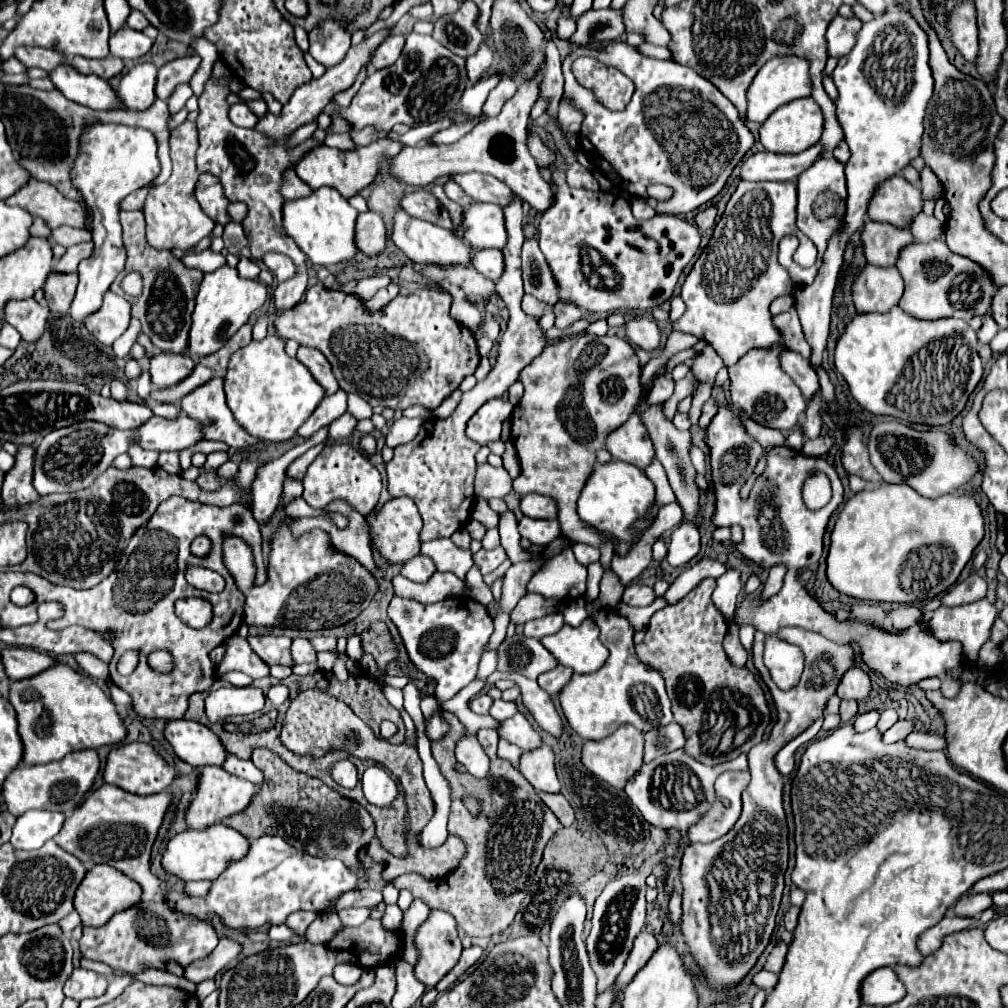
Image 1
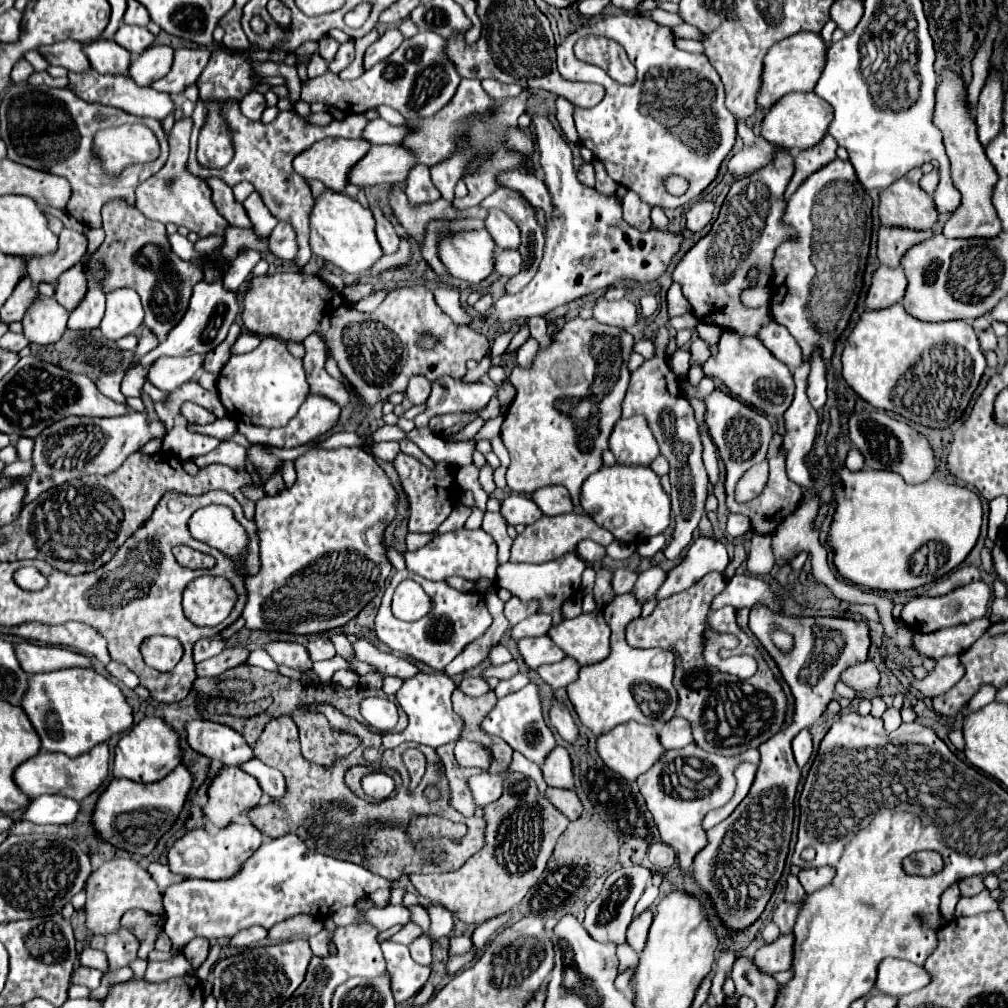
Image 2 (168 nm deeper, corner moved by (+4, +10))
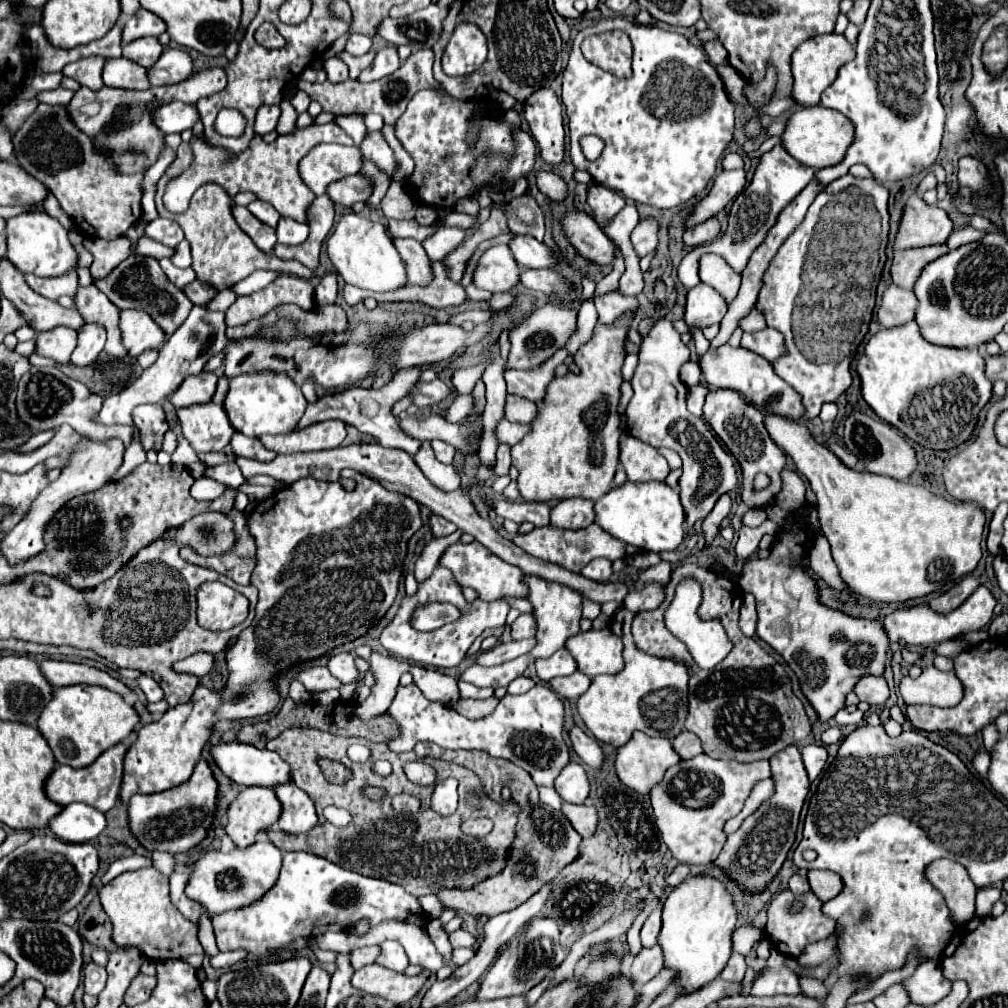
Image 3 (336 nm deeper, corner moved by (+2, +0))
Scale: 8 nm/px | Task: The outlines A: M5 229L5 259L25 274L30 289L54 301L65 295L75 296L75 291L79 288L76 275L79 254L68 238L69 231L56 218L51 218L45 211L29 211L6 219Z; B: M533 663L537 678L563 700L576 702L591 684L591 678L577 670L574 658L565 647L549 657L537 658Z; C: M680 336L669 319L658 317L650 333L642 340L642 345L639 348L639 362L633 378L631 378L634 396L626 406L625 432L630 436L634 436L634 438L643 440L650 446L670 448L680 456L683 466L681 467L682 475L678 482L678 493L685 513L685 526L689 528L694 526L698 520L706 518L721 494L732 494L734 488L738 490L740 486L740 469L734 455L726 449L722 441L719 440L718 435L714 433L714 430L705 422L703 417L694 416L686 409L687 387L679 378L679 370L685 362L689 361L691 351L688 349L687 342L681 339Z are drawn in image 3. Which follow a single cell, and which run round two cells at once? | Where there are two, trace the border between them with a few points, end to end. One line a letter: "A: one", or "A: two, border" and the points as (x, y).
A: two, border (75, 269), (70, 269), (53, 276), (39, 276), (31, 273), (25, 275)
B: two, border (576, 671), (568, 675), (551, 677), (545, 683)
C: one

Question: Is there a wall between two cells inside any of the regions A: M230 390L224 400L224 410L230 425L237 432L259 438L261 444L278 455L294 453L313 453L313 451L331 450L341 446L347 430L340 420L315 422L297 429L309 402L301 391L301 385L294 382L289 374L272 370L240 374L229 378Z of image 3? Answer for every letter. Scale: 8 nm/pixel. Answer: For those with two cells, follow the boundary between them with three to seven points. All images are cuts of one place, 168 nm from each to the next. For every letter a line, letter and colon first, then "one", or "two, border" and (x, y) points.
A: two, border (296, 429), (287, 433), (264, 434), (259, 439)

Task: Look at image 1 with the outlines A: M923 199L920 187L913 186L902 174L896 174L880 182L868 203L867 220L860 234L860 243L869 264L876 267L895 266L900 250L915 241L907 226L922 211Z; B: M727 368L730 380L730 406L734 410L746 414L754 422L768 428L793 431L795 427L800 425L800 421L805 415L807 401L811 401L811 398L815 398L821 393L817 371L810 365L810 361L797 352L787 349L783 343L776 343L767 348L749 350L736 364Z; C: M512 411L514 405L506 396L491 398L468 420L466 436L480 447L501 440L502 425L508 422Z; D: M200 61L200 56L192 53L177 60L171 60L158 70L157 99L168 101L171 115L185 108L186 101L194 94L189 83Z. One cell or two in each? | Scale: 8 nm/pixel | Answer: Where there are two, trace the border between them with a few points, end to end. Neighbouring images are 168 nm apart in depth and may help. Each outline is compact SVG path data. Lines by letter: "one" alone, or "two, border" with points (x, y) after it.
A: two, border (867, 218), (874, 221), (885, 221), (891, 225), (906, 229)
B: two, border (786, 348), (780, 354), (780, 366), (799, 387), (806, 401)
C: one
D: two, border (188, 83), (179, 84), (171, 92), (167, 100)

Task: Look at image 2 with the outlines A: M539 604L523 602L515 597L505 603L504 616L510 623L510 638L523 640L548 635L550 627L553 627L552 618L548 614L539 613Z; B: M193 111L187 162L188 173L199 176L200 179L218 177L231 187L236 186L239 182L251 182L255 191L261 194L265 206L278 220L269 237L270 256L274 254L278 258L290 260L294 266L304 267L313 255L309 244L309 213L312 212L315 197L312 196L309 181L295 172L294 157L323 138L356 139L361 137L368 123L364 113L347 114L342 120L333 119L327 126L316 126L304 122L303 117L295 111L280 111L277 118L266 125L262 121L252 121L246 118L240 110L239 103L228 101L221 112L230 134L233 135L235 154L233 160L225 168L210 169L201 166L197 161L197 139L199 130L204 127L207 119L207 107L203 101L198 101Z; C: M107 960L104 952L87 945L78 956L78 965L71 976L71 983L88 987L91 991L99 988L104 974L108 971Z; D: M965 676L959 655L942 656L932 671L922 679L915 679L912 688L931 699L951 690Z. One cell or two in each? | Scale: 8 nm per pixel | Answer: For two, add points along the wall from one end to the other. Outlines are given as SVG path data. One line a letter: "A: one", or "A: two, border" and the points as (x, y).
A: two, border (538, 612), (524, 618), (510, 626)
B: two, border (278, 221), (284, 220), (288, 222), (296, 234), (296, 254), (293, 263)
C: two, border (78, 965), (95, 967), (104, 973)
D: one

